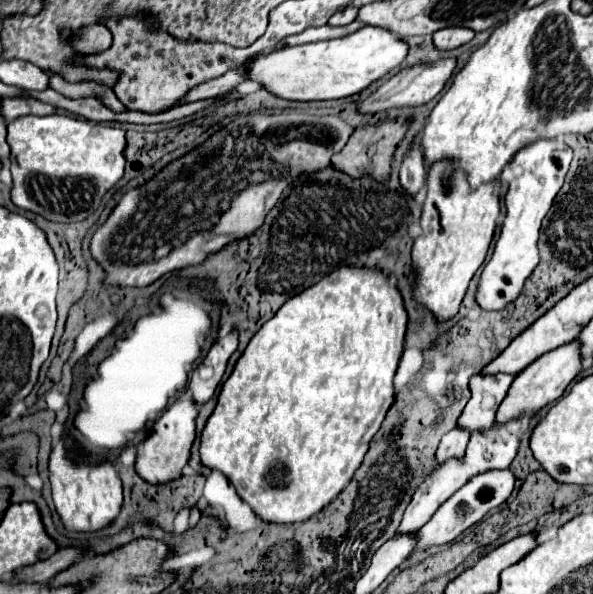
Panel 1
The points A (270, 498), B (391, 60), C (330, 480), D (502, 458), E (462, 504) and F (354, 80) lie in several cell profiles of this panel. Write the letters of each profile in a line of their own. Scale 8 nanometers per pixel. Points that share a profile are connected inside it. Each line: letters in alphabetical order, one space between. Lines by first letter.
A C
B F
D
E

